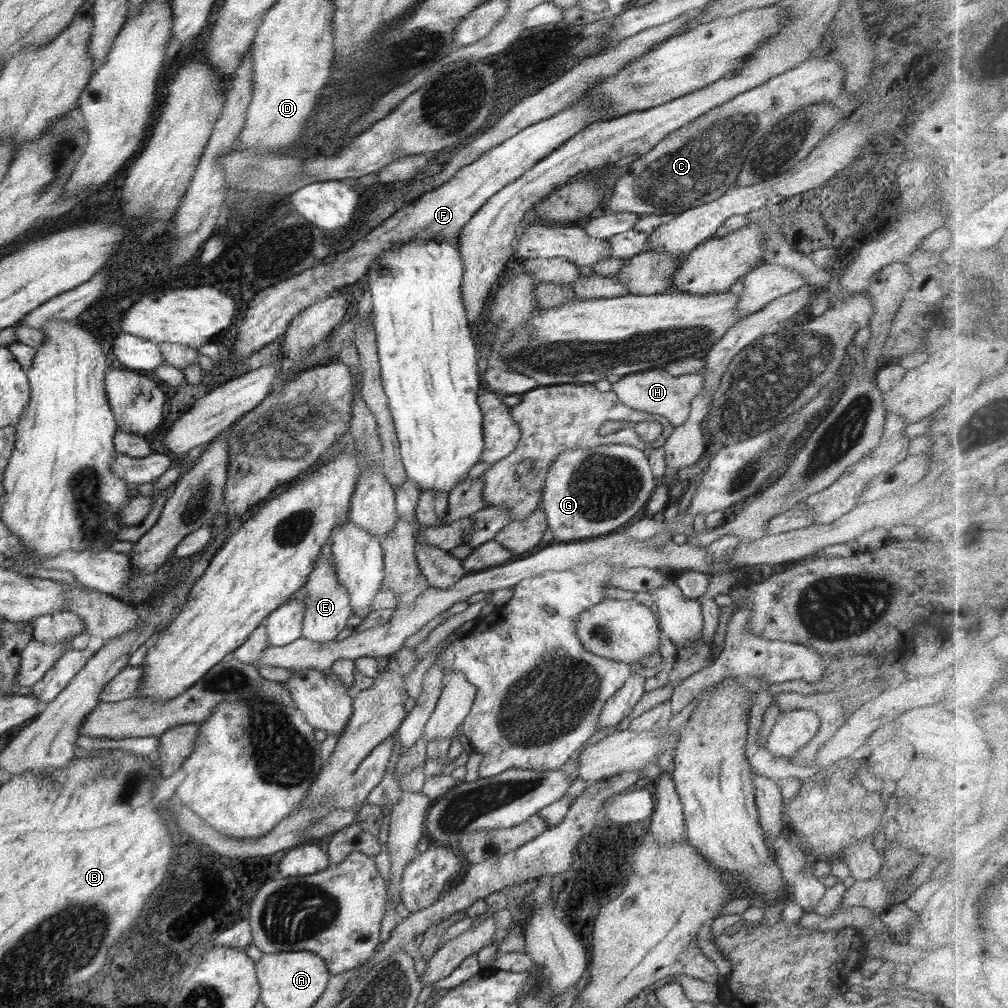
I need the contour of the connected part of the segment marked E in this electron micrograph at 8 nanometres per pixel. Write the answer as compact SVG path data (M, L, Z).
M324 556L318 557L315 562L316 566L310 572L310 578L308 578L308 582L304 584L301 591L305 595L302 637L312 642L334 641L334 638L346 627L346 621L354 614L349 592L338 580L330 563Z

